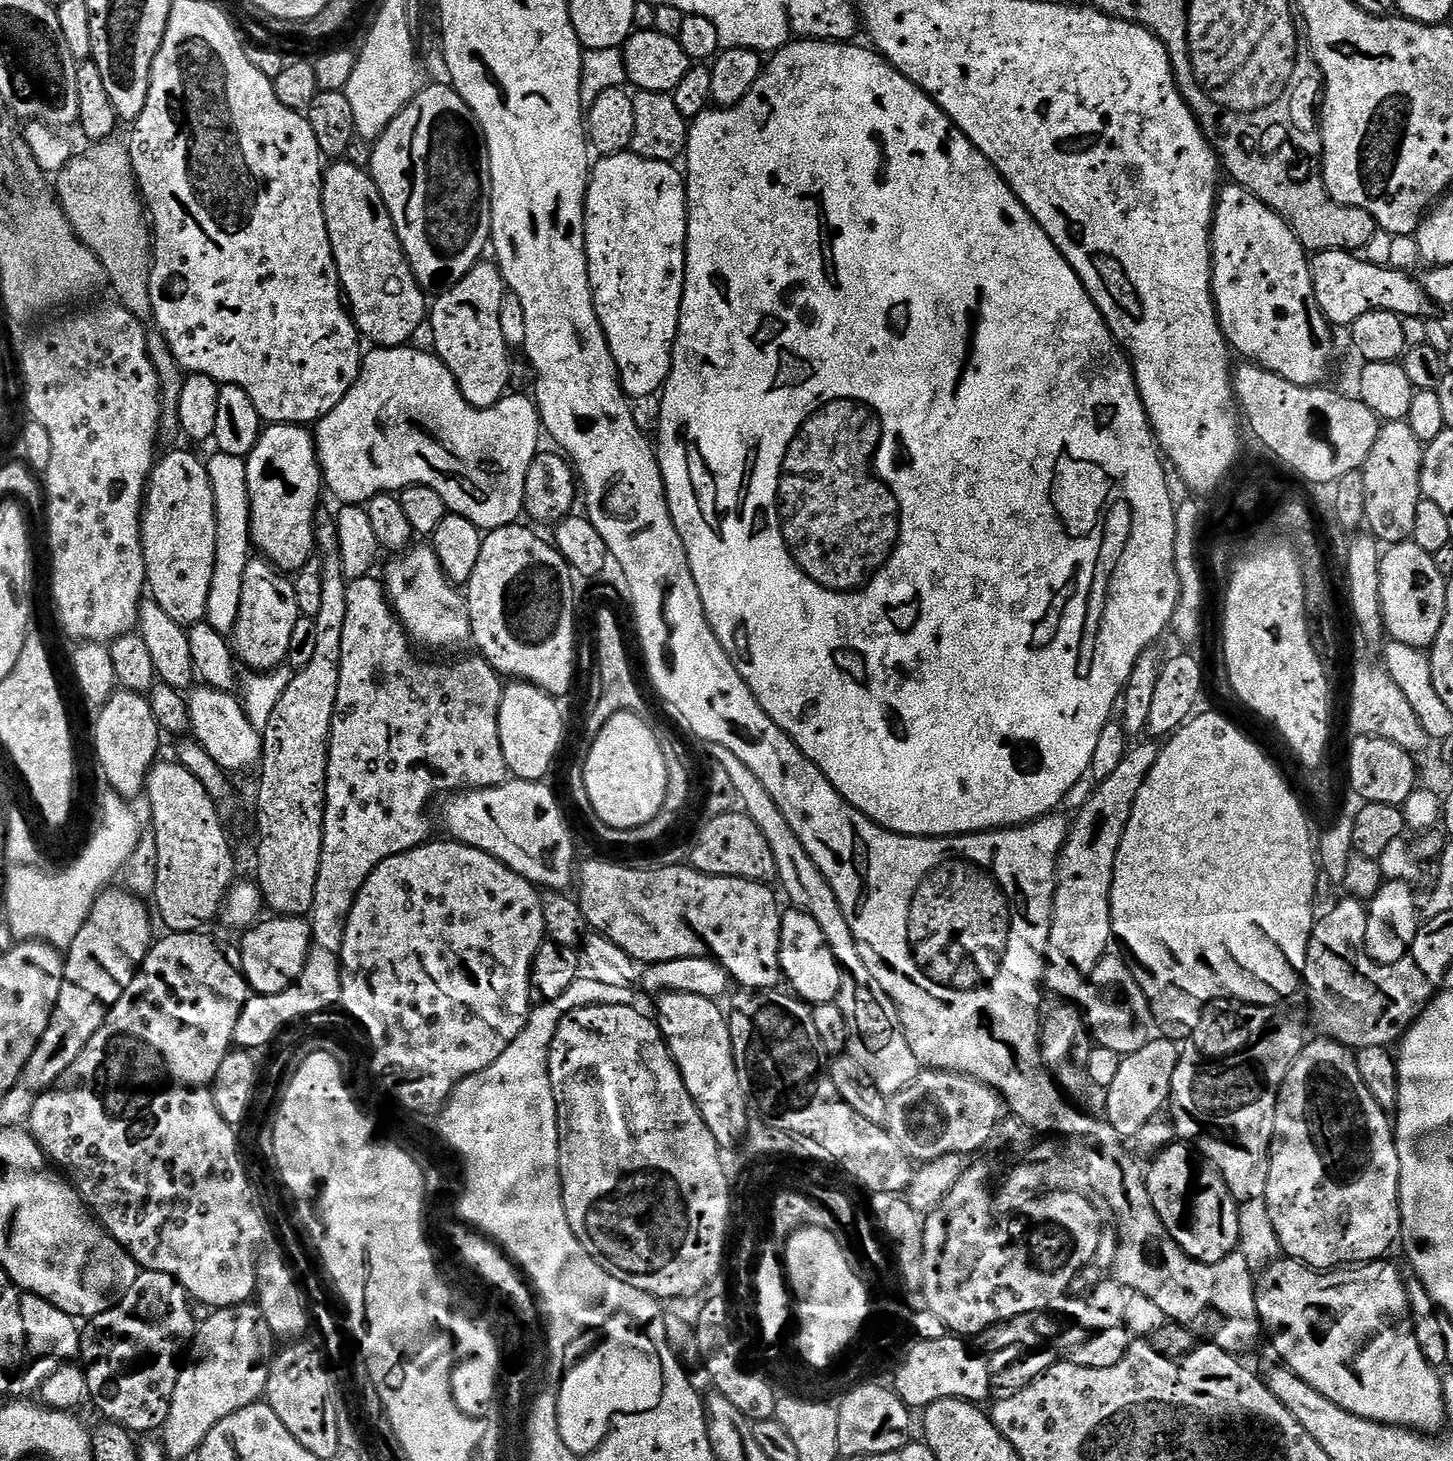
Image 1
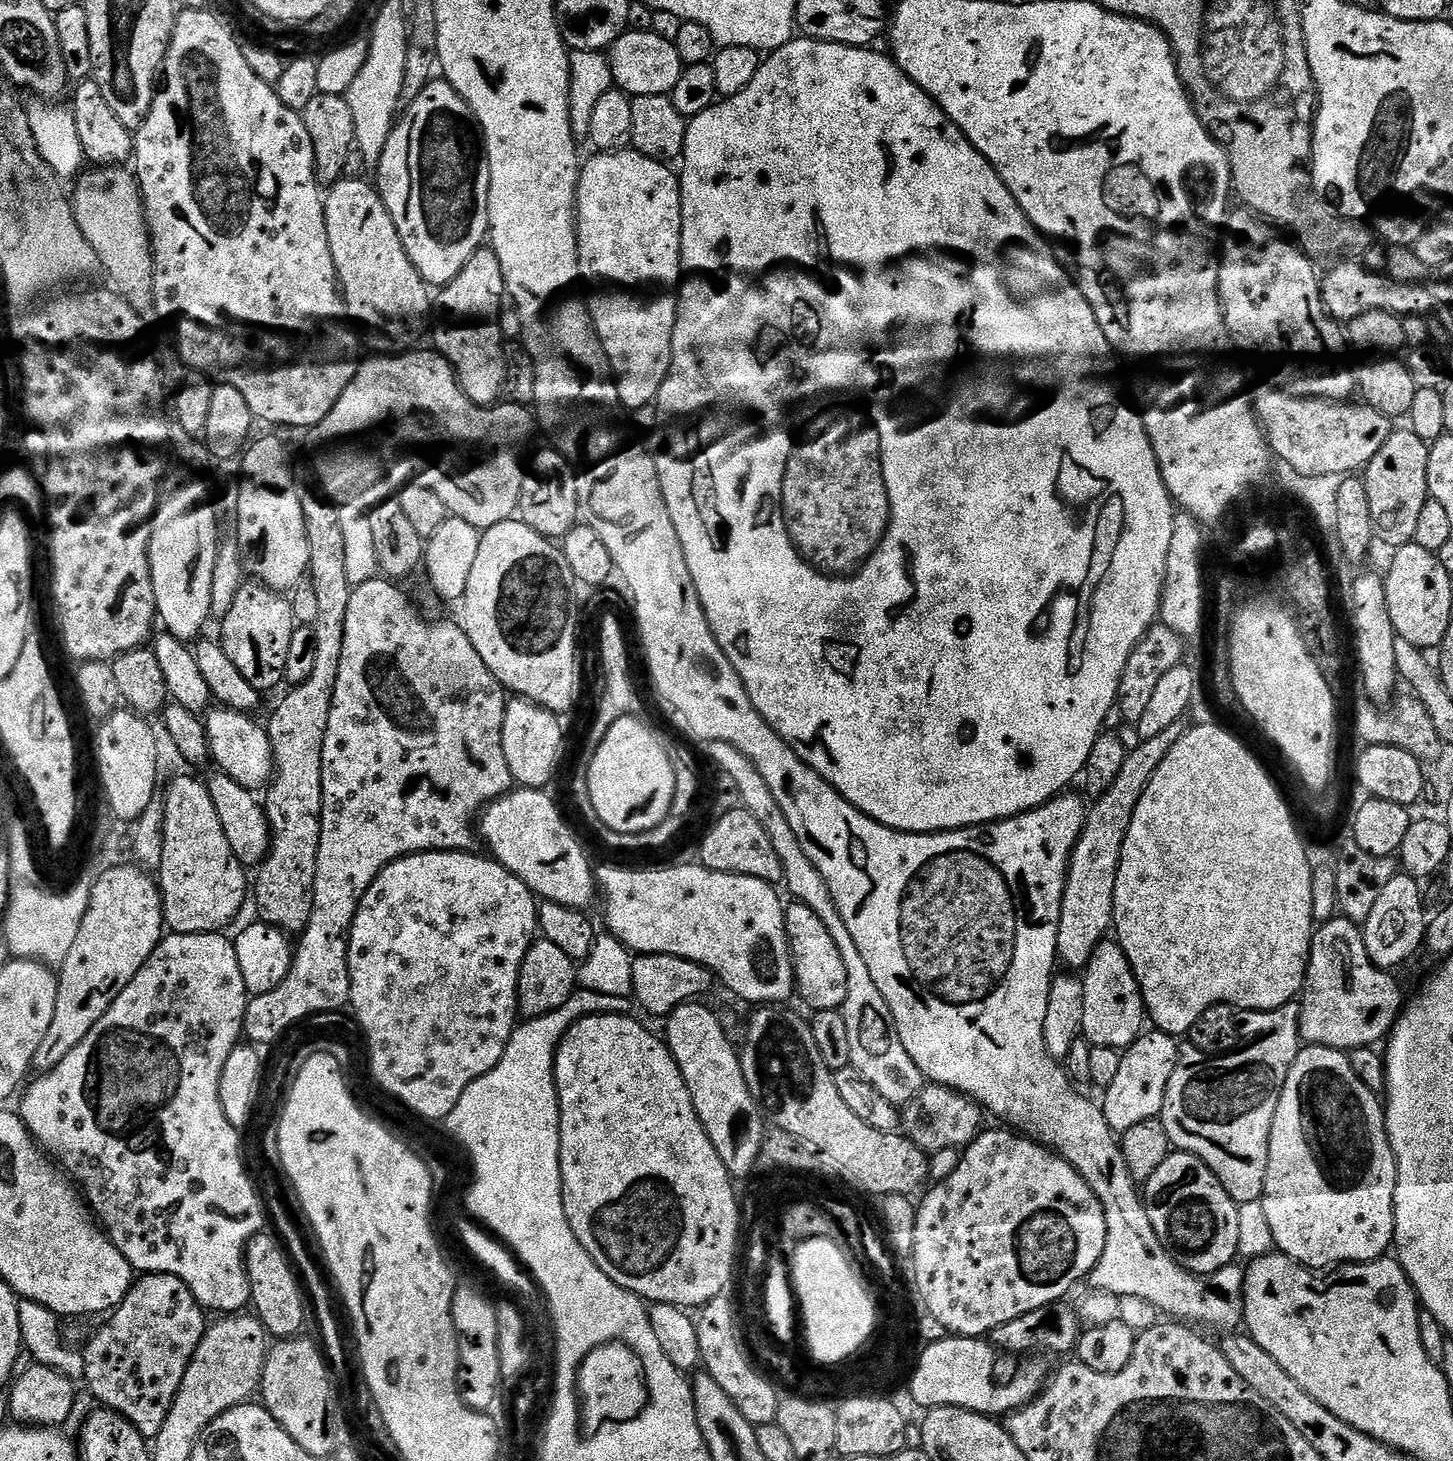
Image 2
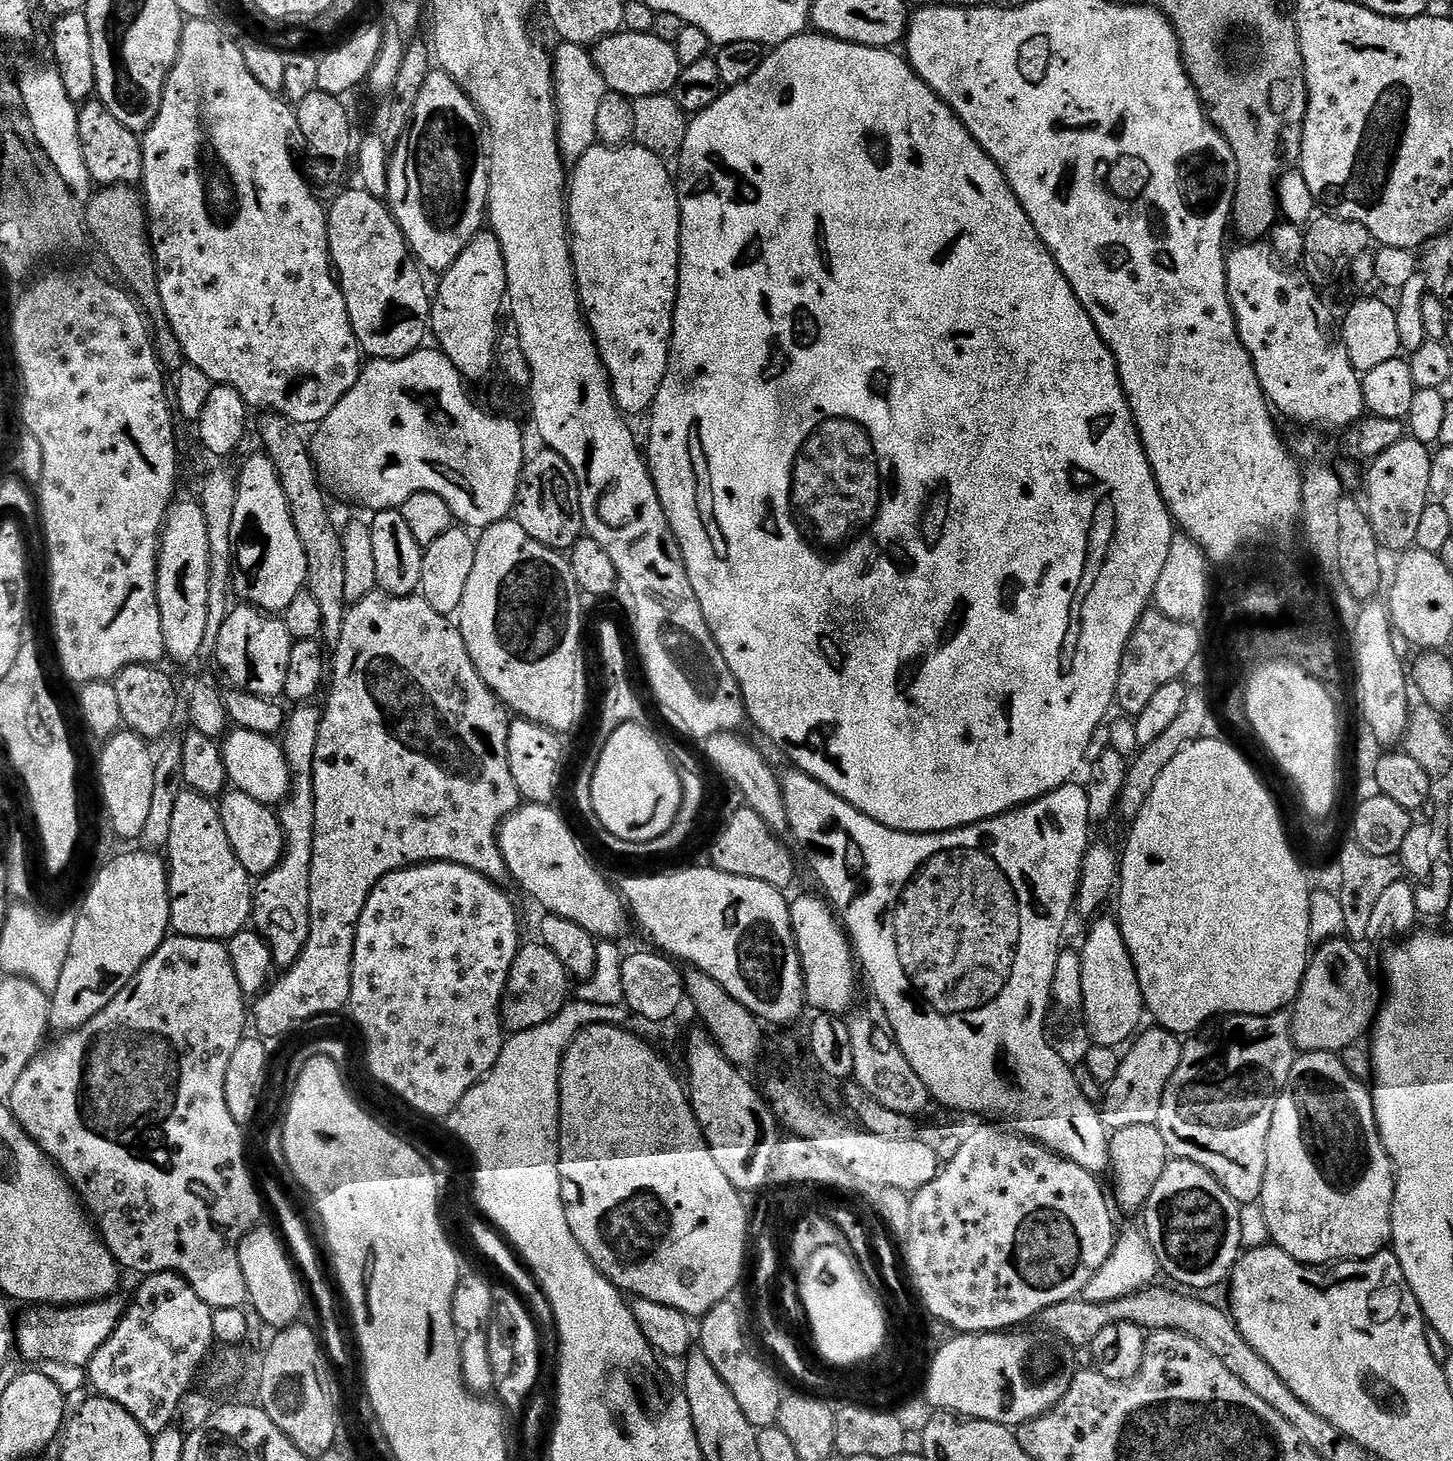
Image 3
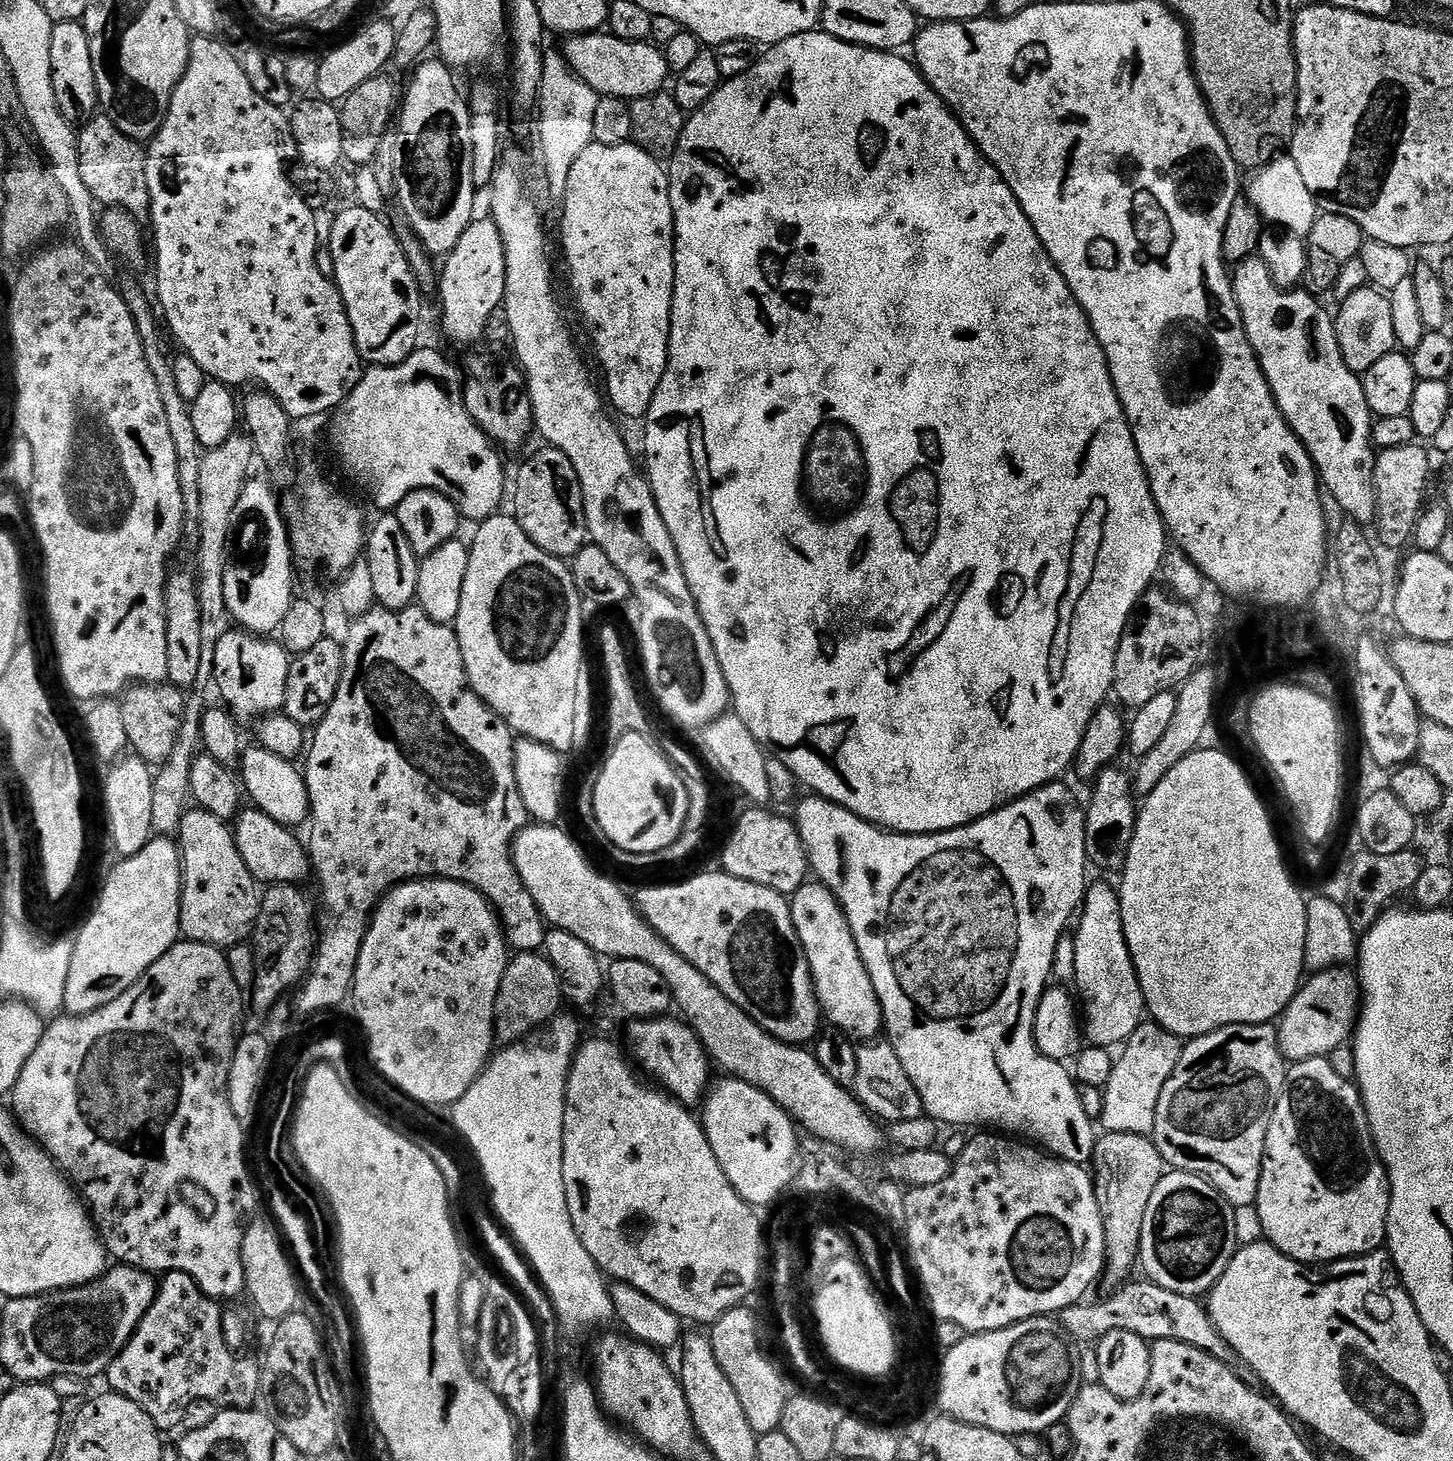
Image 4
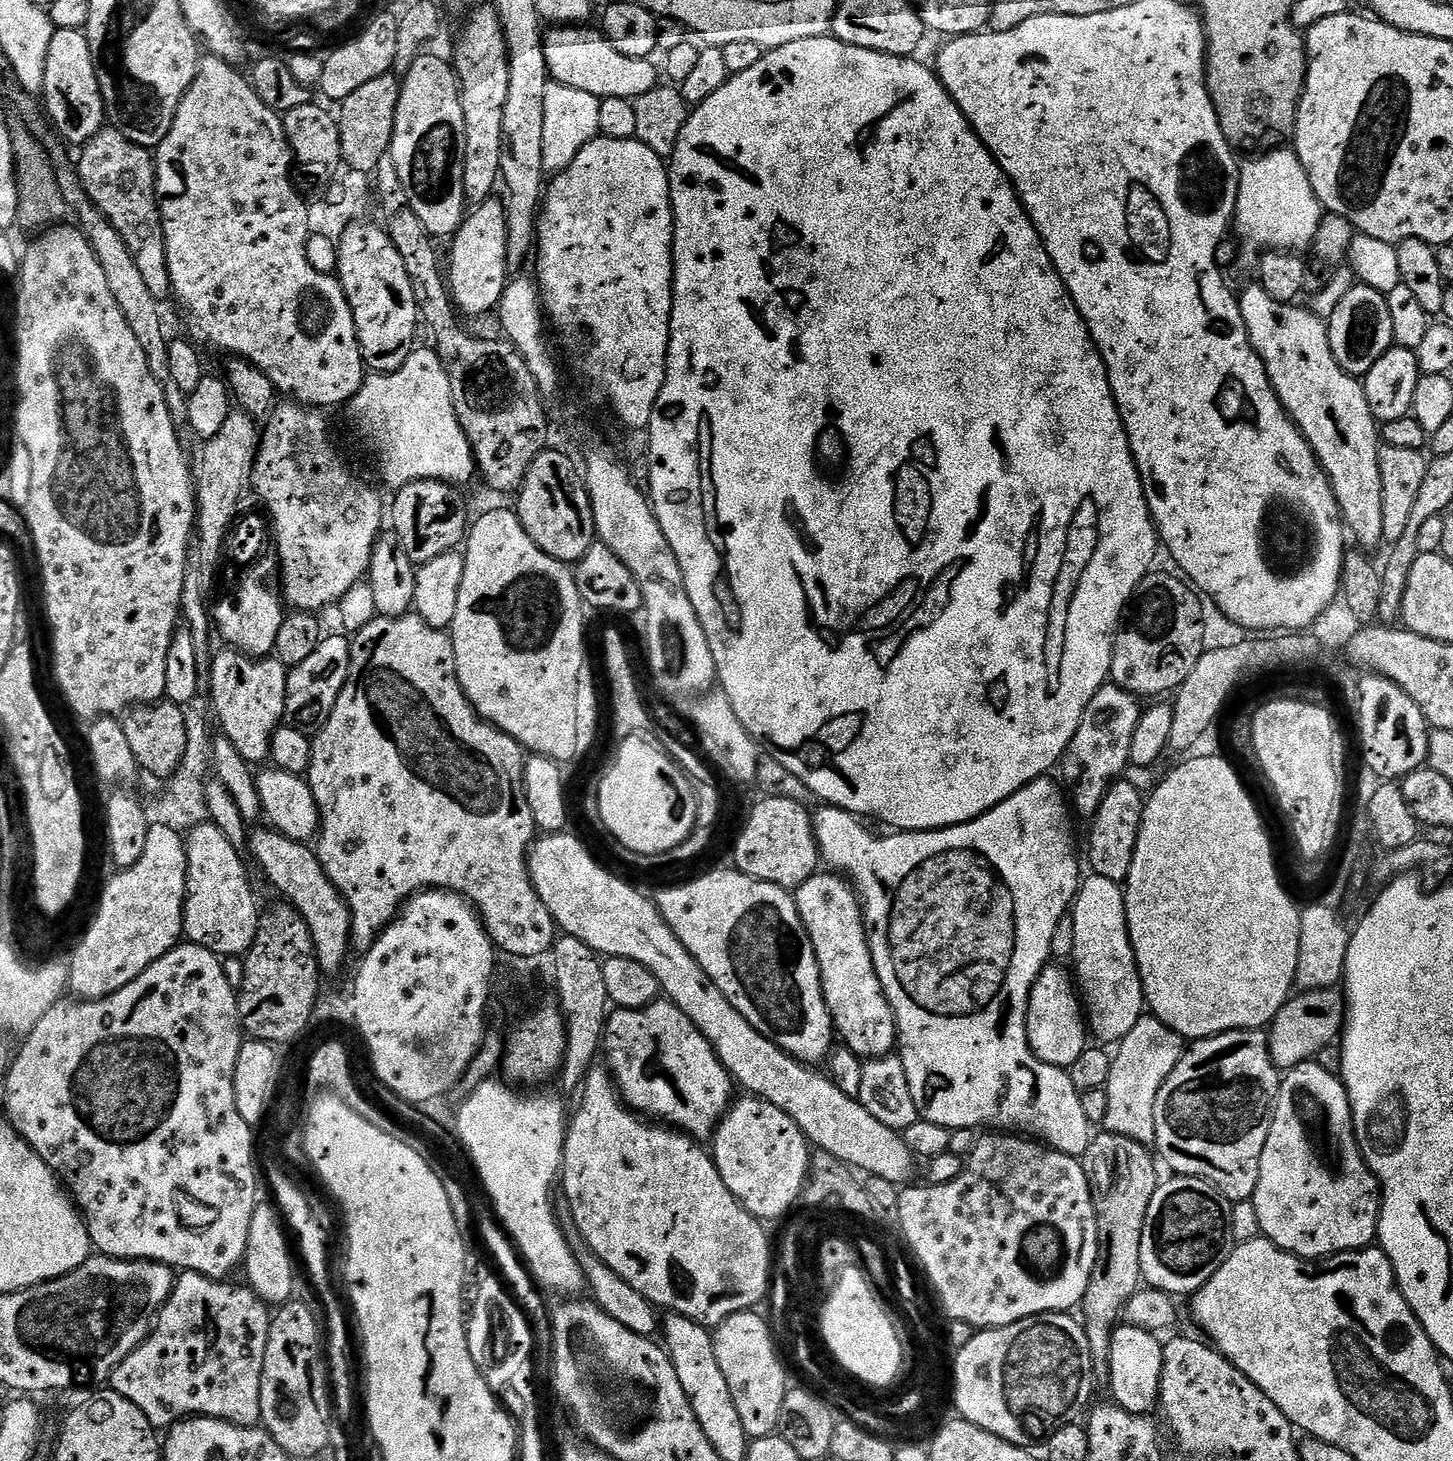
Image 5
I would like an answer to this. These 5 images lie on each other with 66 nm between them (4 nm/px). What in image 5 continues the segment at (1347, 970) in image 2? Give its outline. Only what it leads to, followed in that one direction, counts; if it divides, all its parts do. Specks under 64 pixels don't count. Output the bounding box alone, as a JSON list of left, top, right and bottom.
[1268,988,1346,1070]

